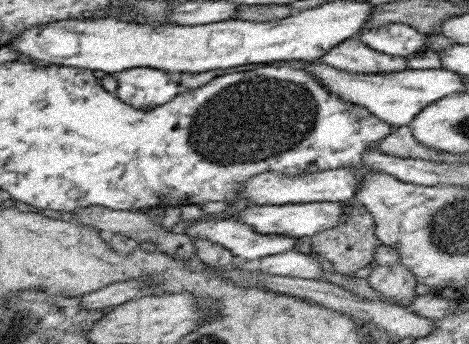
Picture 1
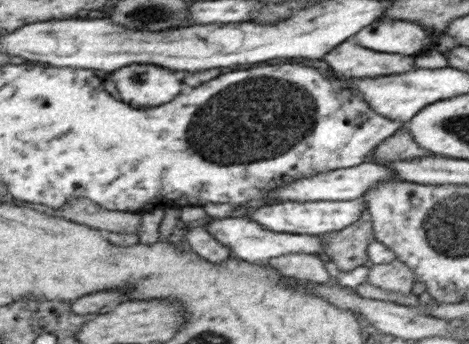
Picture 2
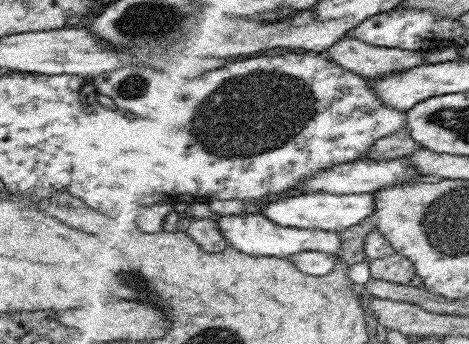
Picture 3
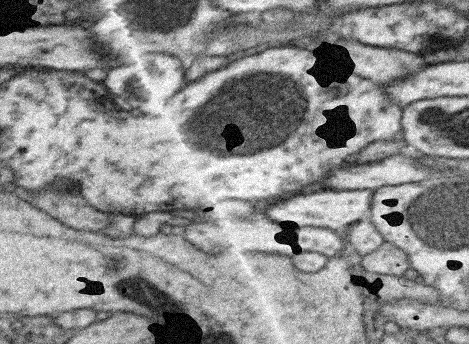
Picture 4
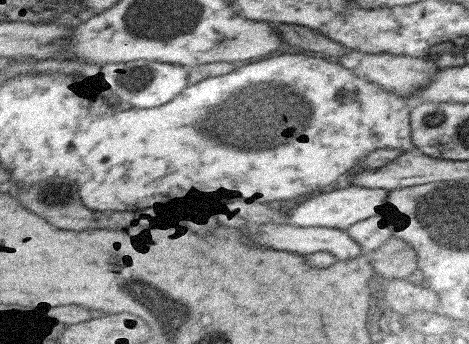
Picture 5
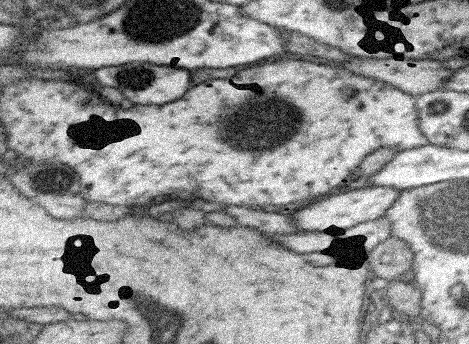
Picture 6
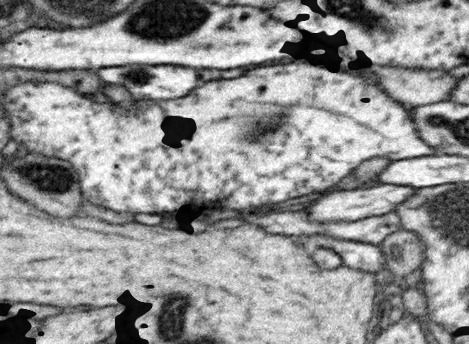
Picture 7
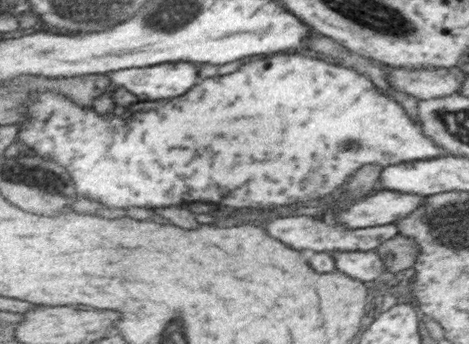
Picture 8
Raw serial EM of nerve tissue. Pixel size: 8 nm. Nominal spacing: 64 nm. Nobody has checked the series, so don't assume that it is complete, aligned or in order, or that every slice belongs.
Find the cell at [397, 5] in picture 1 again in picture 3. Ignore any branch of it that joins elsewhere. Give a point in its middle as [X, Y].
[449, 2]

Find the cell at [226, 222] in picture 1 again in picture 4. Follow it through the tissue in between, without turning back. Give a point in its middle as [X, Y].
[260, 234]

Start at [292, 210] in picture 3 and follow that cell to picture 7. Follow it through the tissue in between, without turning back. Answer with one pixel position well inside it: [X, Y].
[349, 204]

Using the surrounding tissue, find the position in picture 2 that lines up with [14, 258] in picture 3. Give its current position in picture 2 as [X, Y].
[16, 254]

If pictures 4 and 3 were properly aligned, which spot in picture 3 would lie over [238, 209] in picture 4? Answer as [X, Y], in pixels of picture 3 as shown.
[244, 211]

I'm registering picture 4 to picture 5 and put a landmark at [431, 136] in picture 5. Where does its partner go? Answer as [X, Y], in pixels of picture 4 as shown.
[423, 131]

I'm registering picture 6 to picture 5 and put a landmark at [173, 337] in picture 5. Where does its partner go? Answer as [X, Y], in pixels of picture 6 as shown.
[164, 343]

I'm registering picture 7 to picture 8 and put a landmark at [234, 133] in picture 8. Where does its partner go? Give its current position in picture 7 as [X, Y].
[238, 130]

